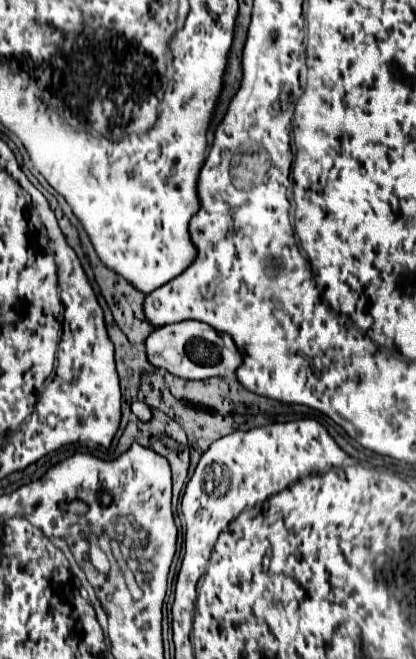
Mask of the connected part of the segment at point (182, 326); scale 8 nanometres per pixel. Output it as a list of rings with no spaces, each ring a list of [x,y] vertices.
[[[181,321],[181,323],[157,327],[149,335],[145,349],[147,349],[149,361],[157,369],[165,369],[183,379],[233,377],[243,359],[237,345],[231,341],[231,335],[219,333],[207,323],[199,323],[199,321]]]

